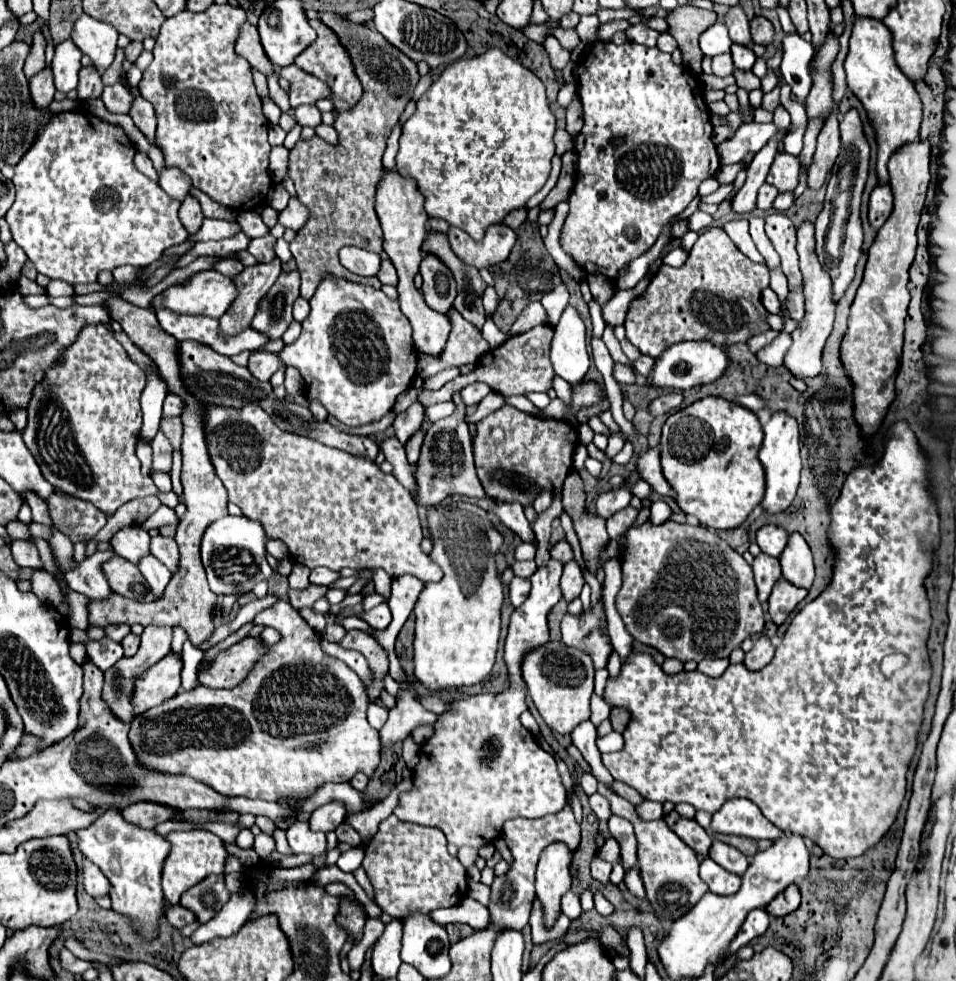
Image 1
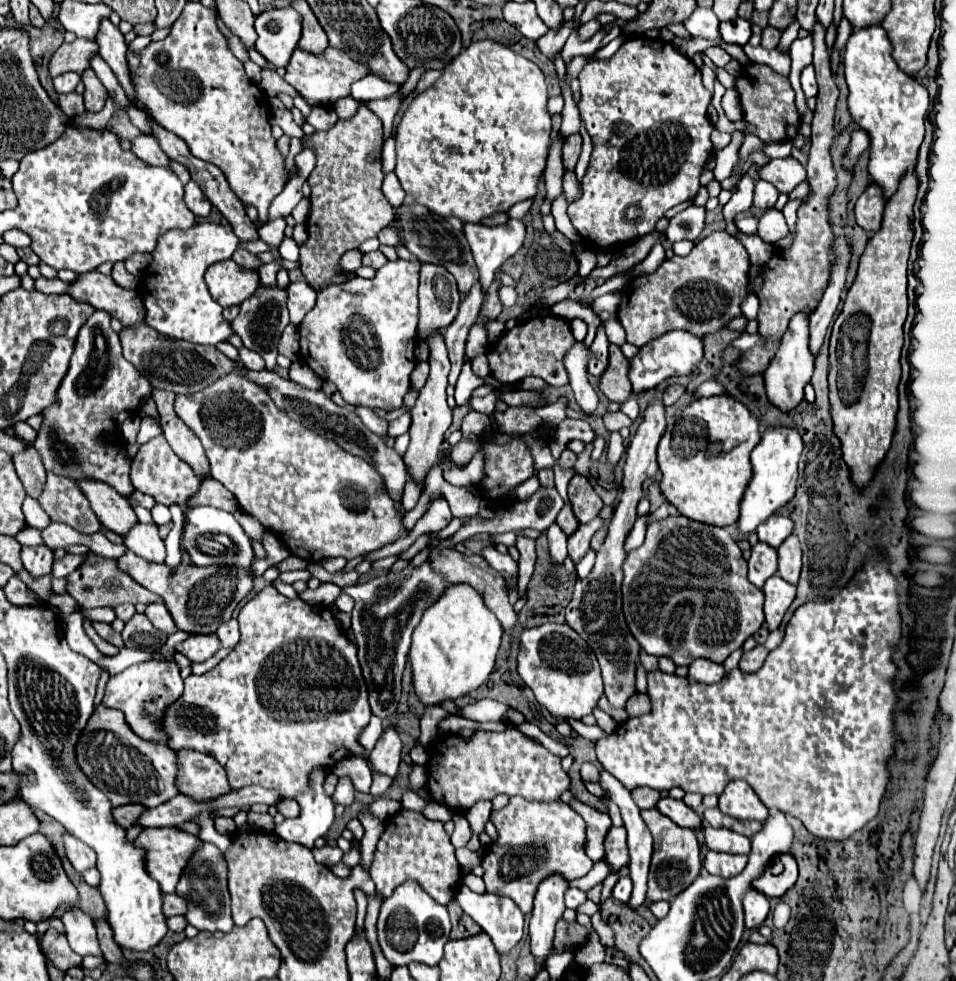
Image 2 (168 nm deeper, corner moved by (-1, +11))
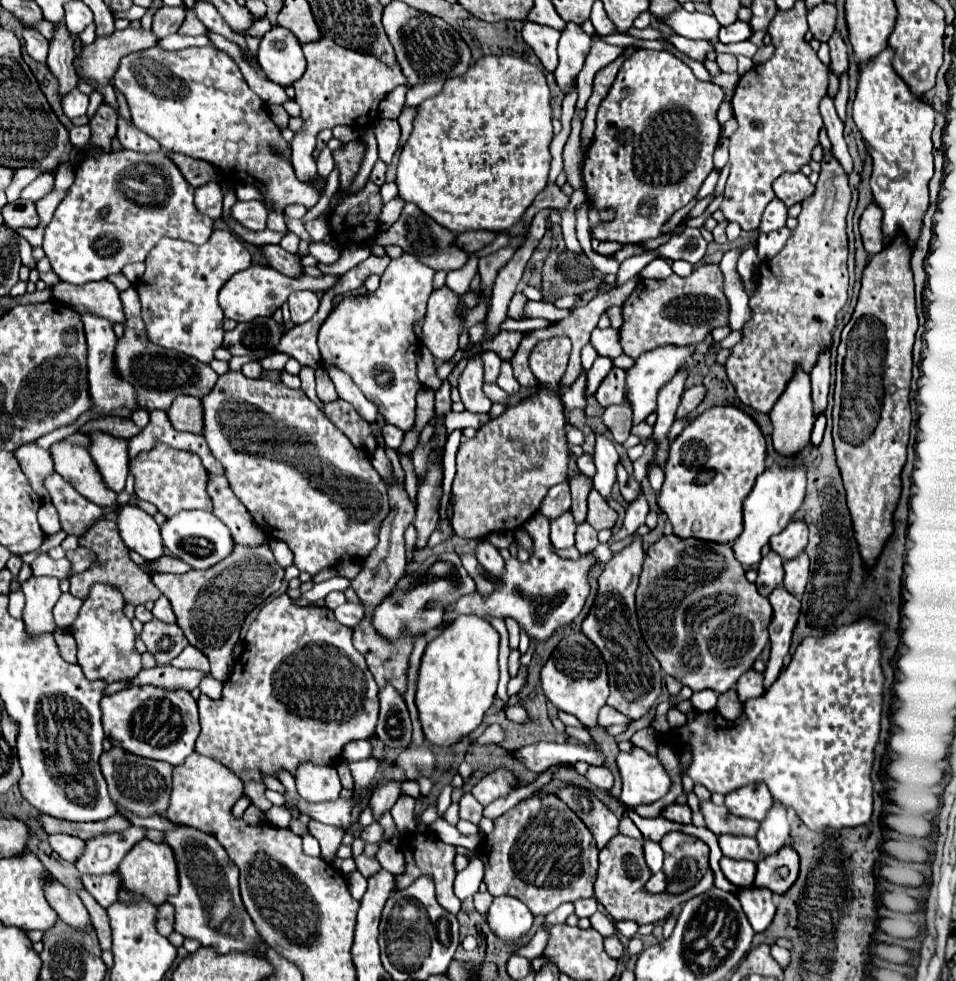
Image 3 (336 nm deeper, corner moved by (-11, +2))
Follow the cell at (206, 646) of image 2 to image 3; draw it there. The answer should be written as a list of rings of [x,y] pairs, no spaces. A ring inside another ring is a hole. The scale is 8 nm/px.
[[[188,645],[176,659],[172,659],[170,665],[178,667],[178,669],[198,669],[202,673],[208,673],[210,671],[208,657],[200,649],[196,649],[192,645]]]

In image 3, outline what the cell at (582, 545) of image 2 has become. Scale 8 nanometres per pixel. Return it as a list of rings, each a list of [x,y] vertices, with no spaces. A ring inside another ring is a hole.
[[[584,521],[576,531],[576,549],[580,551],[580,555],[588,555],[598,547],[598,543],[598,531]]]

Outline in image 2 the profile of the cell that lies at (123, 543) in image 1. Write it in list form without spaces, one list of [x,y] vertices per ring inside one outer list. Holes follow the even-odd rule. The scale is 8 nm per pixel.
[[[78,482],[78,486],[88,498],[98,520],[108,530],[124,536],[130,526],[136,524],[136,514],[130,508],[130,502],[116,490],[110,490],[110,486],[102,486],[102,482]]]

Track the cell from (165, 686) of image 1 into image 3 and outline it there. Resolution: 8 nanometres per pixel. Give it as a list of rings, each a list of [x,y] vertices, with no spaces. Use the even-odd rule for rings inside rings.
[[[142,685],[142,687],[128,687],[114,695],[106,695],[100,703],[102,707],[102,719],[104,719],[104,731],[110,737],[112,743],[118,743],[126,751],[132,751],[134,755],[166,761],[170,765],[180,765],[184,759],[194,751],[196,735],[200,733],[198,723],[198,707],[194,697],[184,689],[162,689],[154,685]]]

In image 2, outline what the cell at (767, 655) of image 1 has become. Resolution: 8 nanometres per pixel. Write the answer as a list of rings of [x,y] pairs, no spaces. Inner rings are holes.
[[[756,646],[754,650],[742,654],[742,660],[740,660],[738,668],[740,668],[742,672],[756,672],[756,670],[762,668],[766,656],[768,656],[768,650],[766,650],[764,646]]]

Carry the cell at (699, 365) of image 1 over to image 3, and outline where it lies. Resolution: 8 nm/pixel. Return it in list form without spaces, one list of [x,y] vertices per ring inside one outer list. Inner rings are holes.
[[[664,345],[656,351],[648,351],[648,355],[640,355],[640,359],[634,363],[632,369],[626,371],[626,399],[634,411],[634,425],[644,421],[650,413],[656,411],[656,395],[658,391],[692,359],[690,347],[678,347],[678,345]]]

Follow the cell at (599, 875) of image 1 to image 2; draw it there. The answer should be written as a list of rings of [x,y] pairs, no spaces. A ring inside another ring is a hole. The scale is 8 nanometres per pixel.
[[[578,798],[568,802],[586,822],[586,854],[592,862],[600,862],[604,858],[604,838],[612,826],[610,816],[606,812],[598,812],[592,806],[582,804]]]

